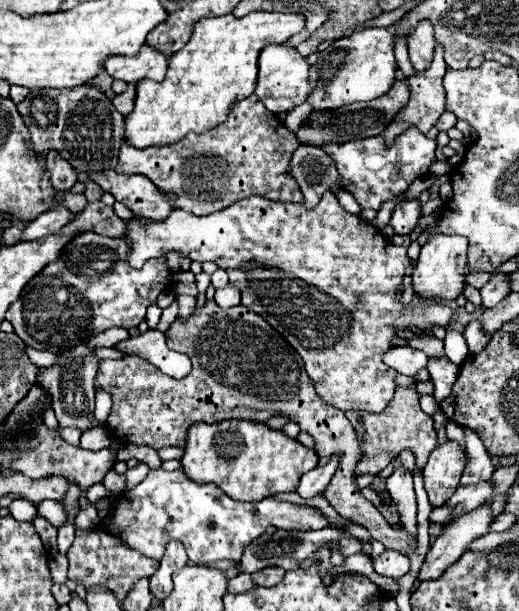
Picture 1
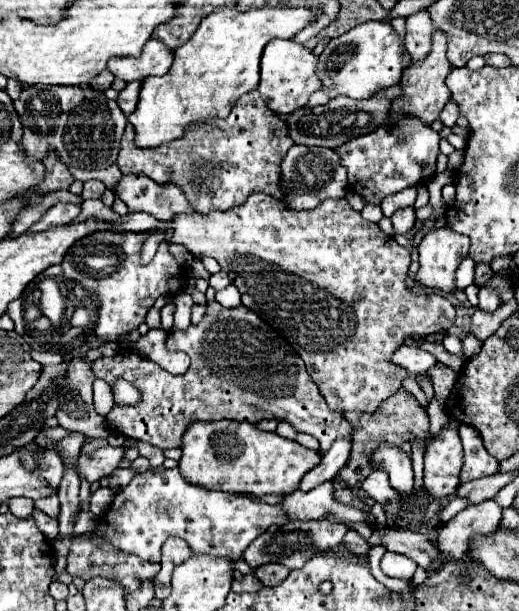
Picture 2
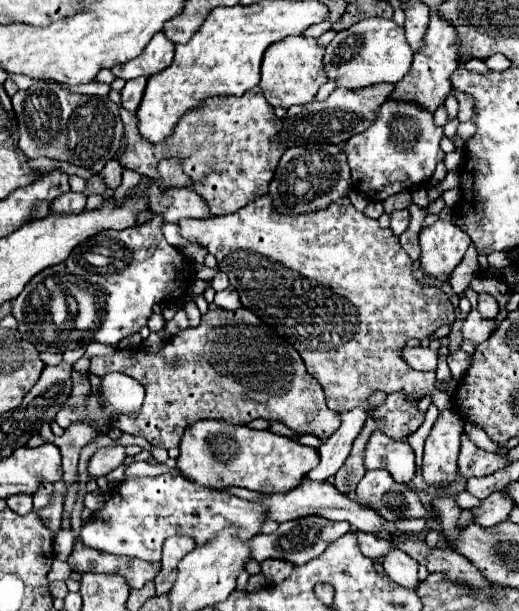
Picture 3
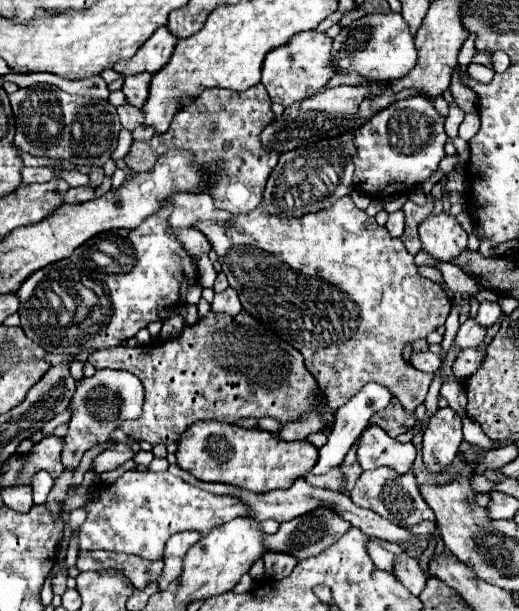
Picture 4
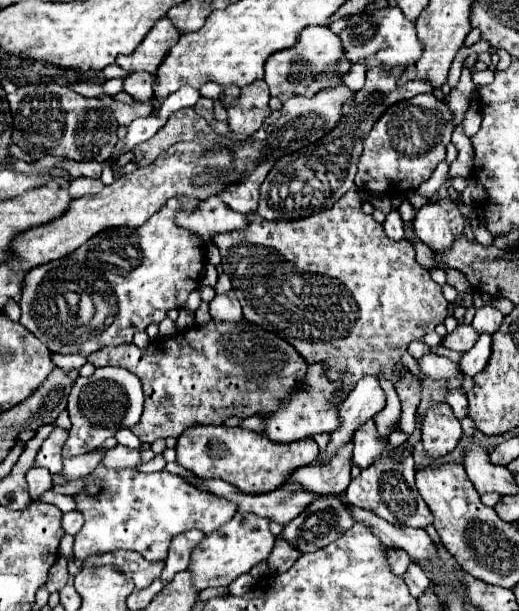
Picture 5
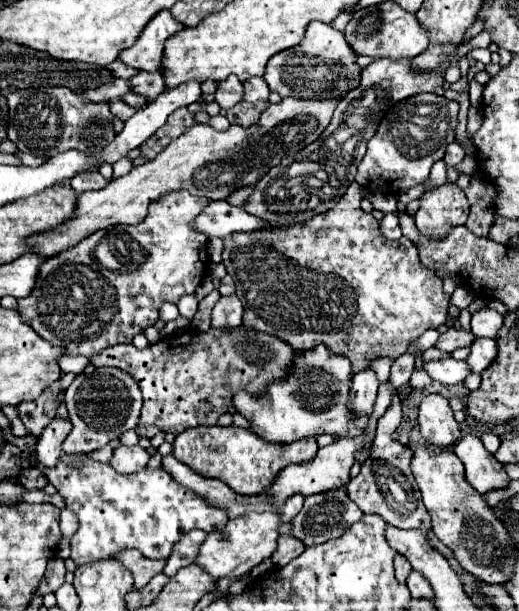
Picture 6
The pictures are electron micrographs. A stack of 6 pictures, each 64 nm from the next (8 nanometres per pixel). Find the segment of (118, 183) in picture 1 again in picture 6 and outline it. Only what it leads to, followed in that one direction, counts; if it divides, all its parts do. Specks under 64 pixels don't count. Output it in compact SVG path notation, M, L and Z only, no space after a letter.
M212 202L196 220L196 228L208 236L228 238L238 232L262 232L268 226L266 220L244 212L240 206L228 202Z

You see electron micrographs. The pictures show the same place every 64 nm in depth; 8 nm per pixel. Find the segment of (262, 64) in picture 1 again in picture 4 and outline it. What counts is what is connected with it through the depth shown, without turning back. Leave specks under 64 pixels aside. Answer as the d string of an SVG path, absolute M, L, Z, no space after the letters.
M306 30L292 36L292 40L284 48L276 48L266 56L262 68L262 84L266 86L272 102L288 106L296 100L314 96L316 88L324 88L334 74L332 38L326 32Z

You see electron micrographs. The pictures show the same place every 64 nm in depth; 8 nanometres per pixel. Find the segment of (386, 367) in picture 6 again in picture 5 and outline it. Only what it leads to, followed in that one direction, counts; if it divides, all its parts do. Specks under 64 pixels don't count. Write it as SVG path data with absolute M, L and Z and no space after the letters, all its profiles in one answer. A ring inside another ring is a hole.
M378 376L378 380L380 380L380 386L386 392L386 406L374 416L374 422L376 422L380 438L388 440L392 428L396 428L398 422L400 422L402 406L400 406L400 398L398 398L398 394L394 390L394 384L388 378L384 378L384 376ZM384 454L372 466L364 468L358 478L350 482L344 496L352 506L364 508L374 512L376 516L388 520L394 526L412 526L412 528L426 528L432 524L432 514L424 504L416 484L414 484L414 460L410 454L404 458L394 458L392 454Z

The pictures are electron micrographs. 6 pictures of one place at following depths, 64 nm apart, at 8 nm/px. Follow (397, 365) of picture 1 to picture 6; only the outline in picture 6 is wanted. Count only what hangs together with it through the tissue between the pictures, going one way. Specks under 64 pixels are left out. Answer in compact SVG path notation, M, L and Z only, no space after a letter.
M454 358L426 362L424 370L432 376L432 380L438 380L442 384L462 384L472 374L466 360L454 360Z

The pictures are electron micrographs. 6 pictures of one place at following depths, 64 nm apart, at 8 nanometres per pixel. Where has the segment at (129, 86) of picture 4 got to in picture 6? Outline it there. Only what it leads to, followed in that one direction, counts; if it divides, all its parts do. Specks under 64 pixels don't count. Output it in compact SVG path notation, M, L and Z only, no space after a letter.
M138 72L136 76L130 78L130 86L136 94L146 96L148 100L154 100L162 90L164 90L164 72Z

